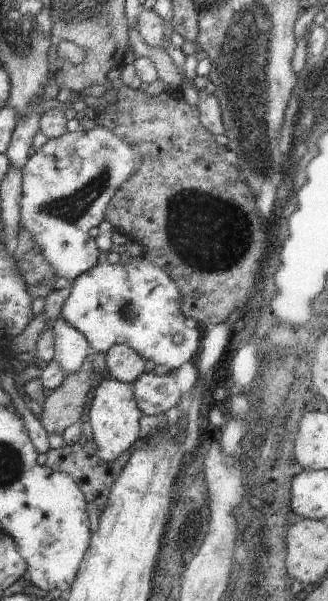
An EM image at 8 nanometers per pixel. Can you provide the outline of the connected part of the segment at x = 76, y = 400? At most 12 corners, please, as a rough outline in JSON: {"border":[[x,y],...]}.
{"border":[[105,353],[88,354],[78,372],[43,401],[49,435],[81,423],[87,394],[101,378]]}

